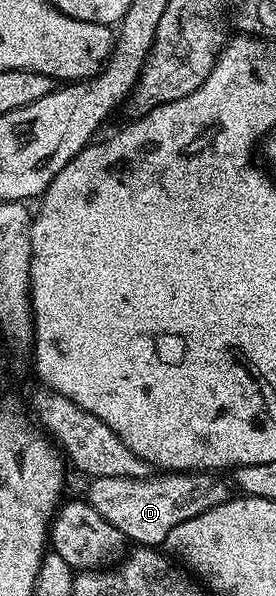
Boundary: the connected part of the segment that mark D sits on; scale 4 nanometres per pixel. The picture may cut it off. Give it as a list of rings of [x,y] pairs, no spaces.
[[[210,471],[194,474],[155,474],[150,478],[134,480],[133,478],[94,477],[85,493],[87,503],[93,510],[109,522],[128,540],[139,546],[166,545],[169,530],[181,526],[189,518],[205,510],[215,508],[229,499],[227,484],[222,475]]]

